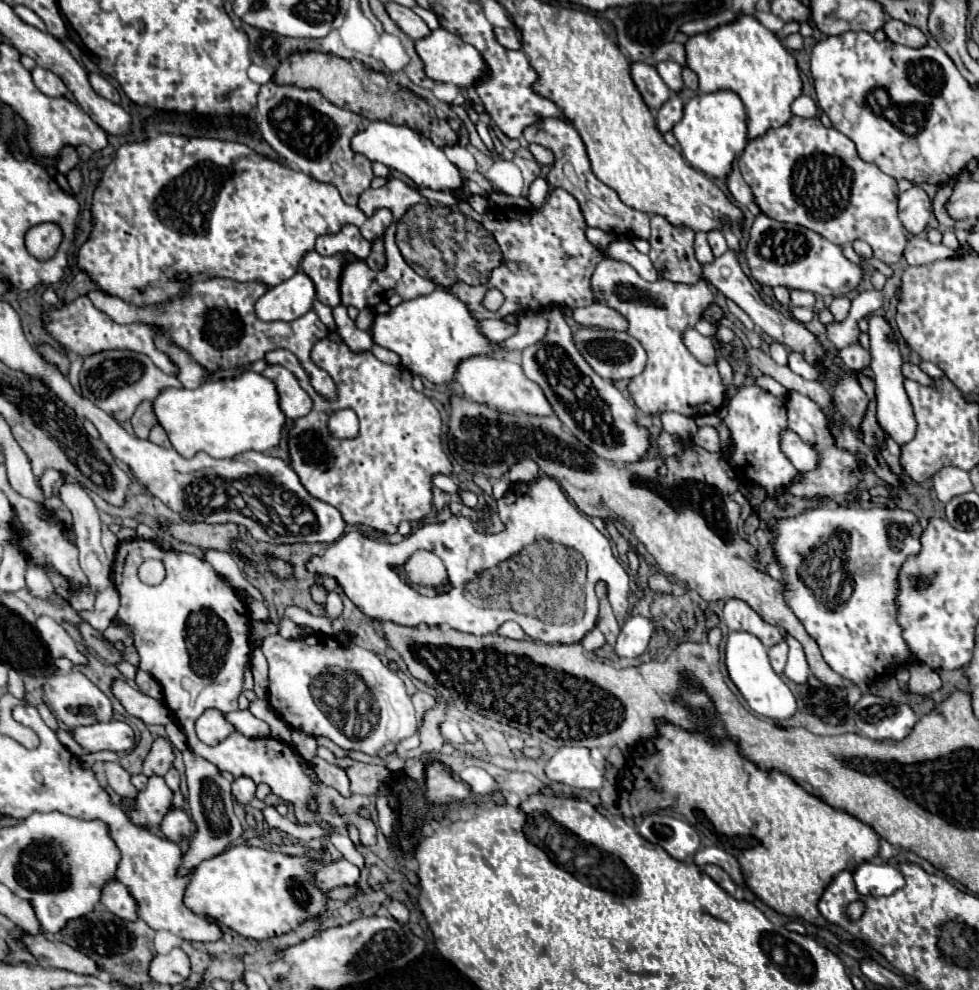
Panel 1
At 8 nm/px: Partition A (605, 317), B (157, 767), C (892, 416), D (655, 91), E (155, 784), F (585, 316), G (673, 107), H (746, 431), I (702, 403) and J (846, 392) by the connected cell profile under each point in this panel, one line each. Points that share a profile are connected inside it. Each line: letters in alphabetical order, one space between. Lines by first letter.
A F
B
C
D
E
G
H
I
J

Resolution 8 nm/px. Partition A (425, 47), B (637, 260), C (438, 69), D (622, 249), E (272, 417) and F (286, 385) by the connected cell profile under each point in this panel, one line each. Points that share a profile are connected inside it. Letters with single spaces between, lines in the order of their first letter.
A C
B D
E
F

